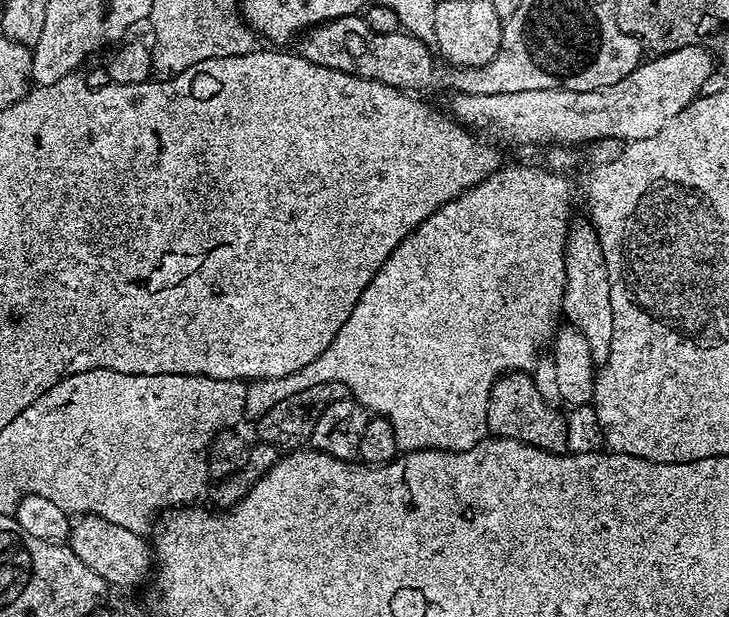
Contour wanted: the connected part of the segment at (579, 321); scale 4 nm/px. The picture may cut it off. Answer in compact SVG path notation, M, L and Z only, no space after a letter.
M591 223L580 224L568 233L566 255L564 258L564 293L563 311L579 328L592 351L592 363L603 366L608 361L608 351L612 341L612 311L610 310L610 270L604 257L601 237Z

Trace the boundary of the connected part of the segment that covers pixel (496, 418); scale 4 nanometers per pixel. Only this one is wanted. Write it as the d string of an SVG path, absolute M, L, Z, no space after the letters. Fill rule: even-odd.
M520 370L509 371L492 385L492 395L488 400L489 433L493 437L505 436L511 440L521 440L535 448L545 448L548 452L565 451L568 446L567 415L551 408L544 401L545 393L536 385L535 379L524 374Z

